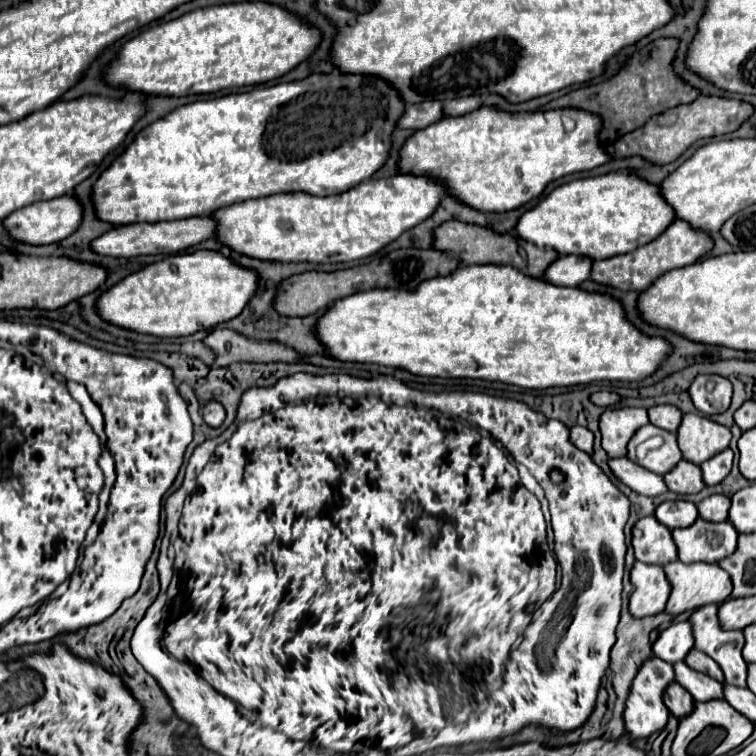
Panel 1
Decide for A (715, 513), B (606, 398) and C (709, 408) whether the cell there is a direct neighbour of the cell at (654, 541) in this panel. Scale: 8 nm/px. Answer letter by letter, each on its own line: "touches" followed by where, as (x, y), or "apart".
A: apart
B: apart
C: apart

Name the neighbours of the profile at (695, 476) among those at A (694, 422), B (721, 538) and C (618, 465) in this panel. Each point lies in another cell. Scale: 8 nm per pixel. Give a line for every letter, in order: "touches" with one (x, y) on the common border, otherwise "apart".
A: touches (691, 461)
B: apart
C: touches (665, 483)

